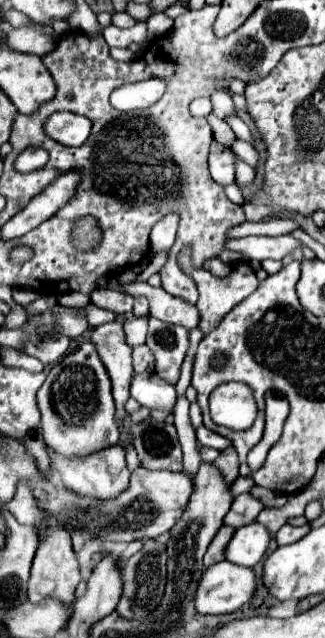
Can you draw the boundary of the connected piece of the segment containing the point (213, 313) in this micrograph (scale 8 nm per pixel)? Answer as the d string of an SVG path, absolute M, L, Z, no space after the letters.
M185 248L181 251L178 256L178 263L182 264L182 270L189 276L192 276L194 282L196 282L196 286L198 286L198 292L200 292L200 300L198 300L198 304L196 304L196 306L198 306L198 312L200 312L200 324L198 324L198 328L200 328L204 334L212 332L212 328L216 328L216 326L222 322L222 318L224 318L238 302L242 302L246 296L250 296L250 294L258 288L258 278L256 278L256 274L254 274L254 270L250 268L248 262L238 262L238 264L232 268L232 272L230 272L228 276L224 276L224 278L218 278L218 276L210 274L210 272L203 267L195 269L191 265L189 248Z

